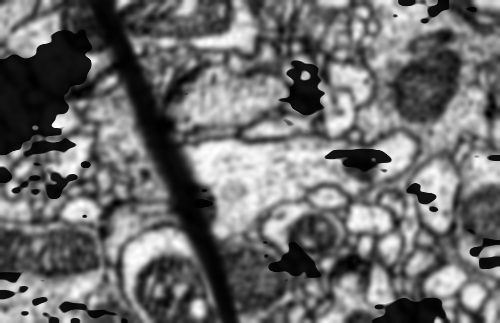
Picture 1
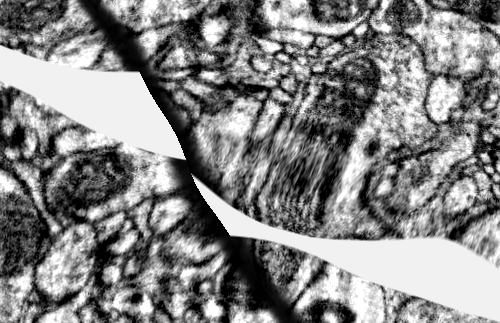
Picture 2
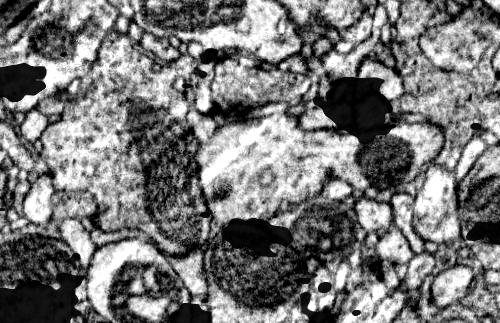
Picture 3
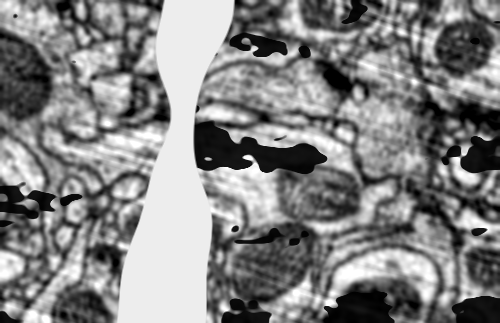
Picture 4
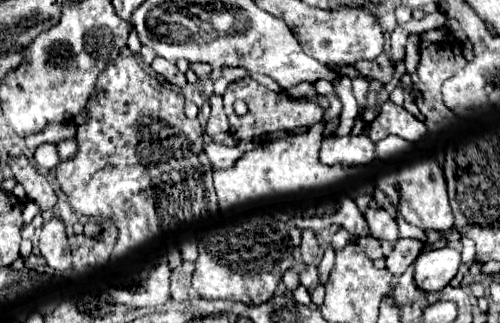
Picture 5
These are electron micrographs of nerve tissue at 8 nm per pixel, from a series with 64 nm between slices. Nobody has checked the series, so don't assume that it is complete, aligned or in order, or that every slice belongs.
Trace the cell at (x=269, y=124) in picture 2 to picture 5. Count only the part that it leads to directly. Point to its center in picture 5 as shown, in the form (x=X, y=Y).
(x=222, y=157)

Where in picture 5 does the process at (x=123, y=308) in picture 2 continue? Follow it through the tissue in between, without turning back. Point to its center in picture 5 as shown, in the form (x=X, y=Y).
(x=371, y=247)

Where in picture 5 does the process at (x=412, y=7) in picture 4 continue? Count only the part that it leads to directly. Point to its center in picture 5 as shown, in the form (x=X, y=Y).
(x=125, y=4)

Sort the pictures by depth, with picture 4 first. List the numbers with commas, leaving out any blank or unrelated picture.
4, 1, 3, 5, 2

